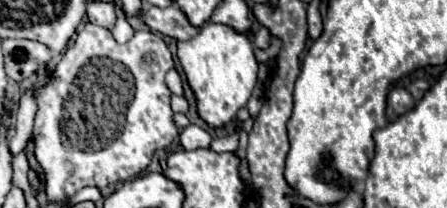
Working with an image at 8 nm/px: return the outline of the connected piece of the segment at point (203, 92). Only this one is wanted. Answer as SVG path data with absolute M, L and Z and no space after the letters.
M207 23L195 39L177 43L177 57L197 99L197 115L213 129L229 125L237 111L247 105L257 81L257 59L251 41L227 25Z

